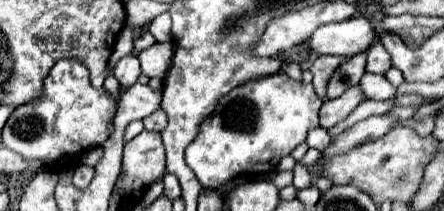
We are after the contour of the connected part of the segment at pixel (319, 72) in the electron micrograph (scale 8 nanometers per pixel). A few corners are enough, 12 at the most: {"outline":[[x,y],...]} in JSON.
{"outline":[[318,56],[310,72],[320,98],[336,68],[348,62],[348,56]]}

